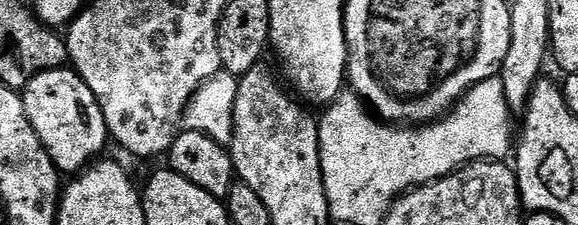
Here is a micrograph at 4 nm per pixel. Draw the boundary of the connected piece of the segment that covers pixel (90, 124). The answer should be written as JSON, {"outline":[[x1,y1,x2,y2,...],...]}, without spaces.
{"outline":[[59,67,43,71,24,87,22,98,26,117,57,171,80,173,103,156,100,154,104,146,110,143,106,117,102,117,102,109,94,93,90,93,90,85,82,81,76,70]]}

